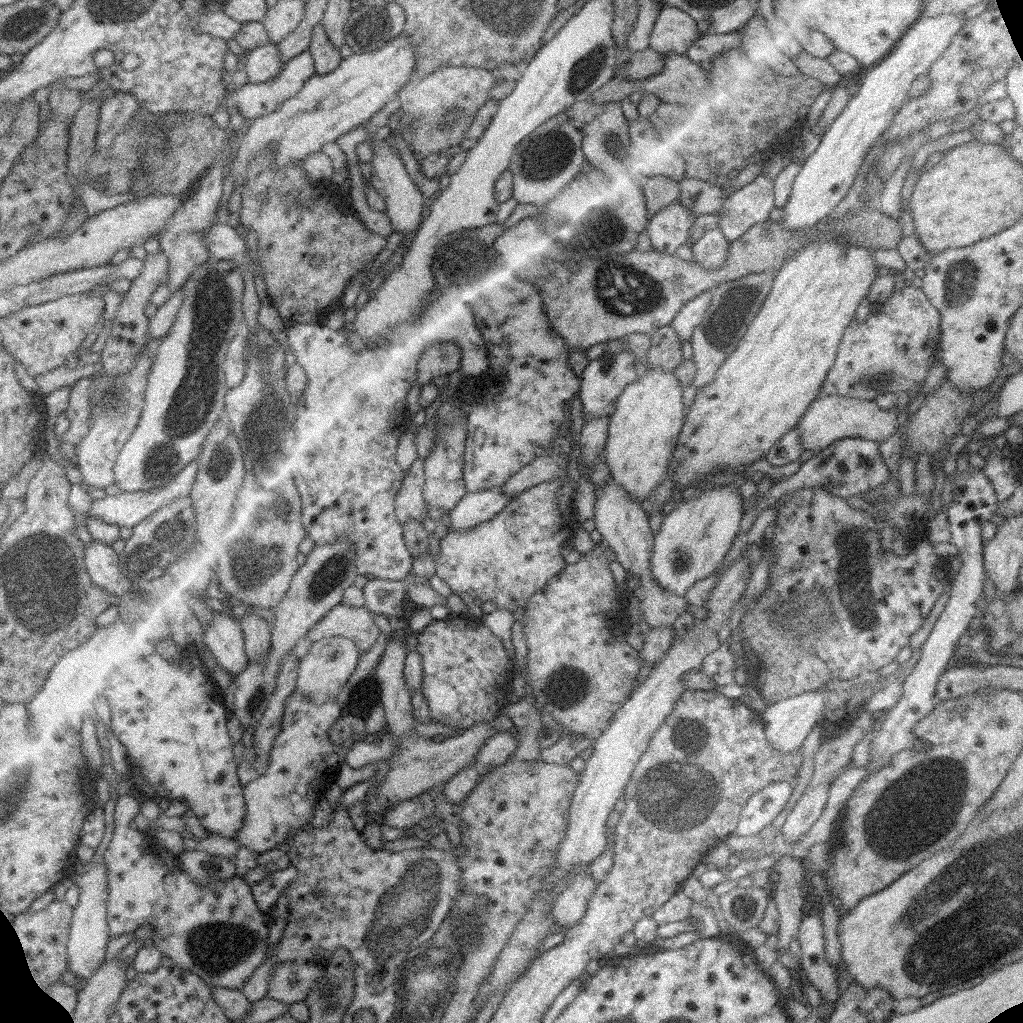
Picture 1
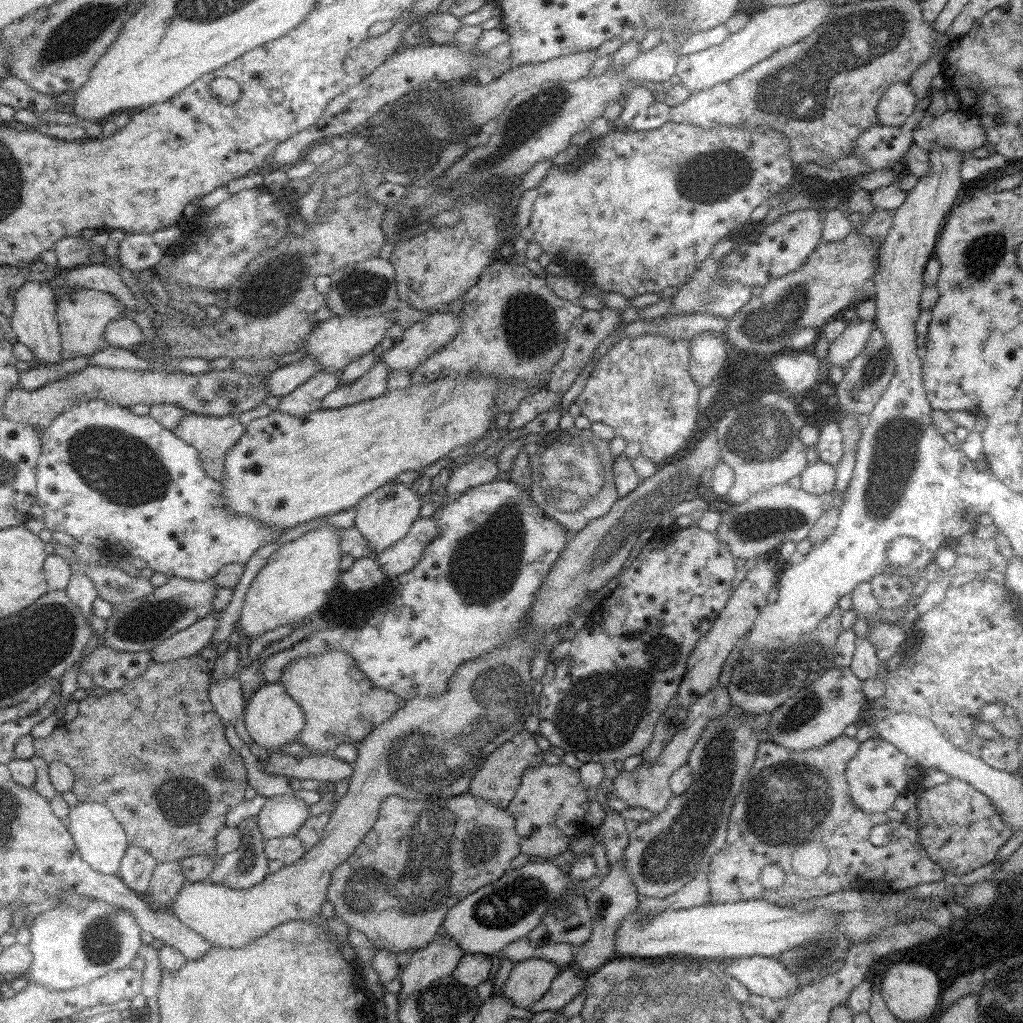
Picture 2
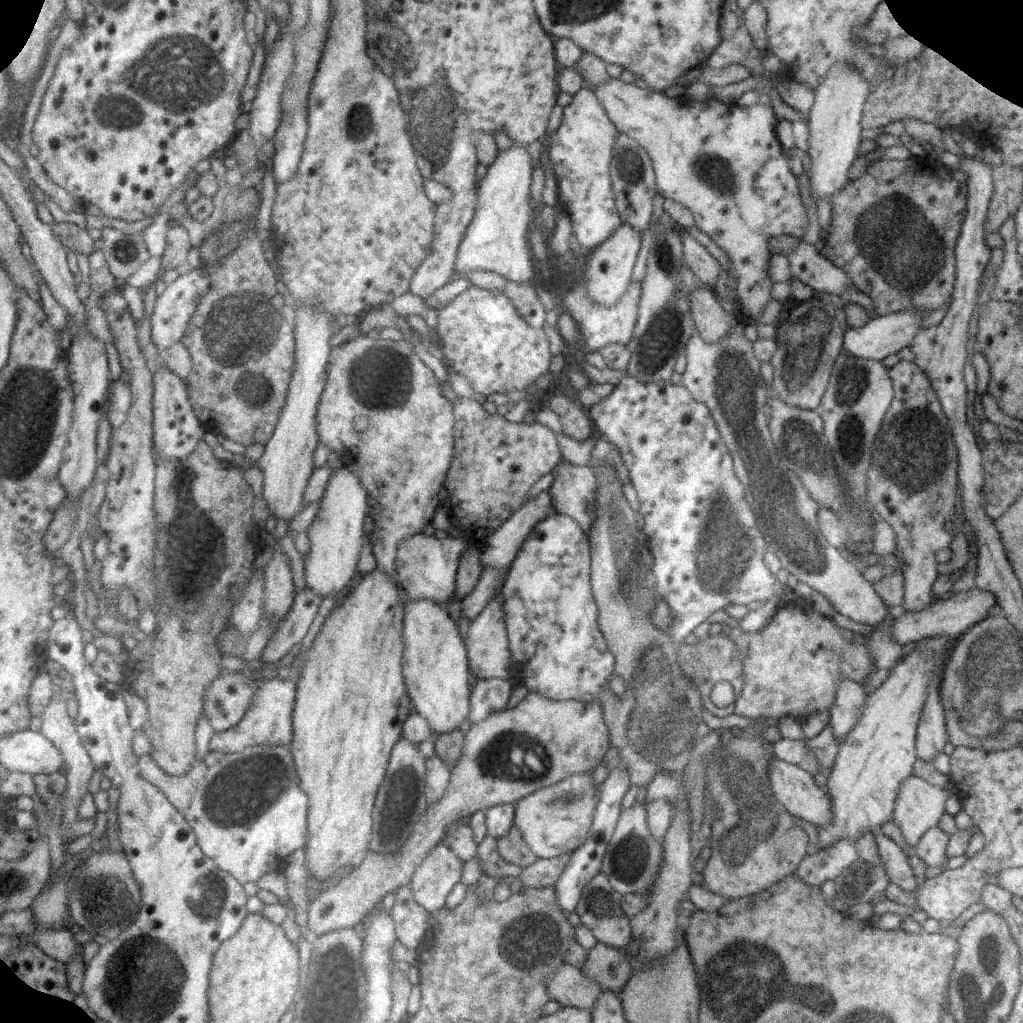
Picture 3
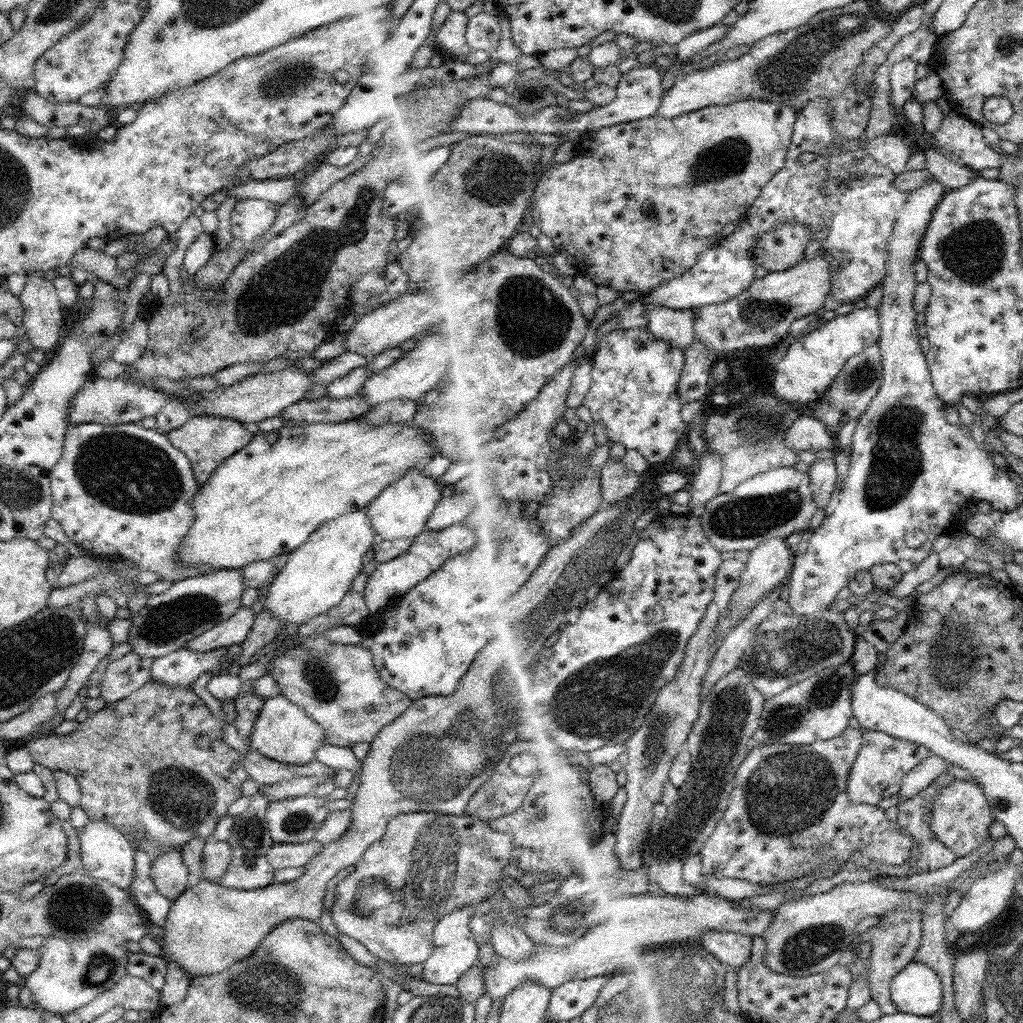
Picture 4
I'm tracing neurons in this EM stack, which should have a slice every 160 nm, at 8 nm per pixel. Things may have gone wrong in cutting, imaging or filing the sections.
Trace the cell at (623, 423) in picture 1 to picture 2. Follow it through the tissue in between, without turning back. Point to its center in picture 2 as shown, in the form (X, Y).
(295, 583)

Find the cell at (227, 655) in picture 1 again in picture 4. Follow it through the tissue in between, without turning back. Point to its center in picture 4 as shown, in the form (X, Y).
(823, 473)

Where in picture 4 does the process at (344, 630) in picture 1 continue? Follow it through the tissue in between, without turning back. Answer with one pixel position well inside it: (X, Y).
(751, 440)

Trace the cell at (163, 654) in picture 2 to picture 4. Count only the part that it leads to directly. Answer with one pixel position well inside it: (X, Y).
(231, 634)

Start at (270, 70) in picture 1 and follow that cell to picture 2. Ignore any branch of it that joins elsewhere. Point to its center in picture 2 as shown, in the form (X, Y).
(530, 980)

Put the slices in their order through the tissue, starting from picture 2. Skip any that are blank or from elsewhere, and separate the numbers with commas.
2, 4, 3, 1

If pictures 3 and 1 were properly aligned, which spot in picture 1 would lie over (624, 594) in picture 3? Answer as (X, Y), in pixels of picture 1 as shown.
(450, 384)

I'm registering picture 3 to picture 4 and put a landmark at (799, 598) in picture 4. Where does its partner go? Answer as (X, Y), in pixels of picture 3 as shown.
(760, 333)

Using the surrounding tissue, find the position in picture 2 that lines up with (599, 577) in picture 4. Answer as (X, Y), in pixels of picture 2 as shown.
(602, 586)

